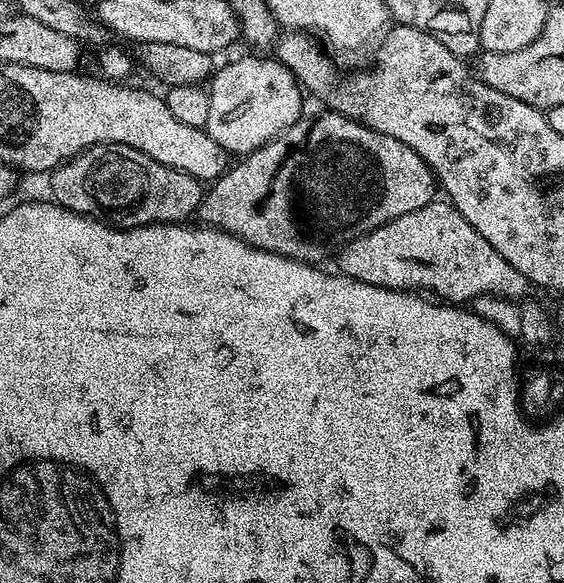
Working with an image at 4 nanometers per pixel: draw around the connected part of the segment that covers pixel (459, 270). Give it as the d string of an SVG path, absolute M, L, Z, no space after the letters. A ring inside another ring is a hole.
M440 202L422 205L414 213L402 213L402 217L340 248L334 256L334 262L340 266L337 267L339 274L395 291L431 293L449 305L464 305L467 299L476 299L479 295L479 299L493 295L523 300L530 290L528 280L504 260L502 253L451 202Z

